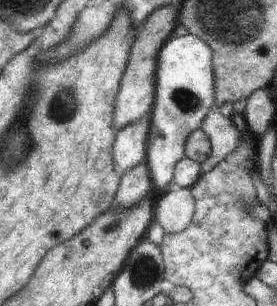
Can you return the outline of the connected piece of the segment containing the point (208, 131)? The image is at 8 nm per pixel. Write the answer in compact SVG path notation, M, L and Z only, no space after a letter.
M217 109L211 110L204 117L200 131L210 141L210 153L202 163L199 163L200 171L207 173L212 171L212 167L216 167L224 157L230 155L238 147L240 135L238 135L238 129L234 127L231 119L223 117Z

